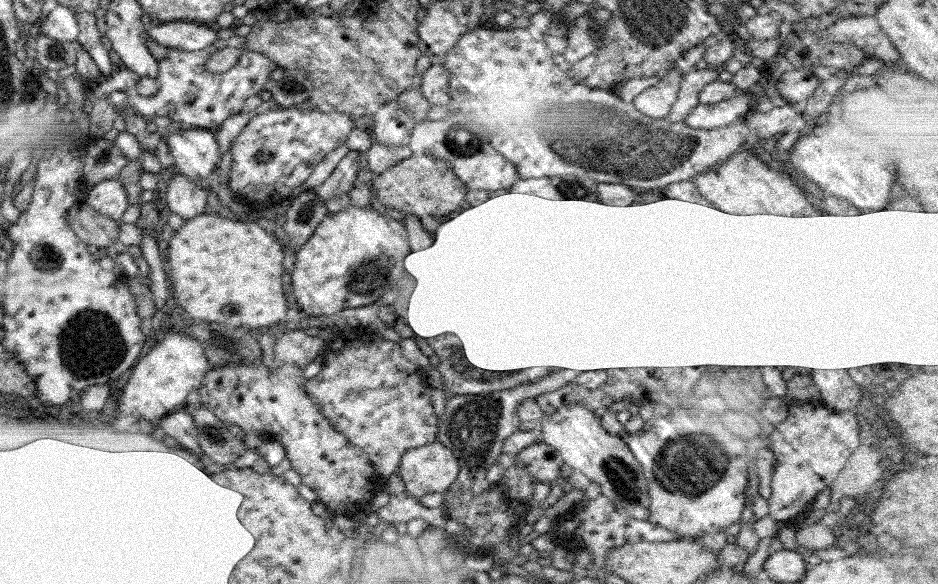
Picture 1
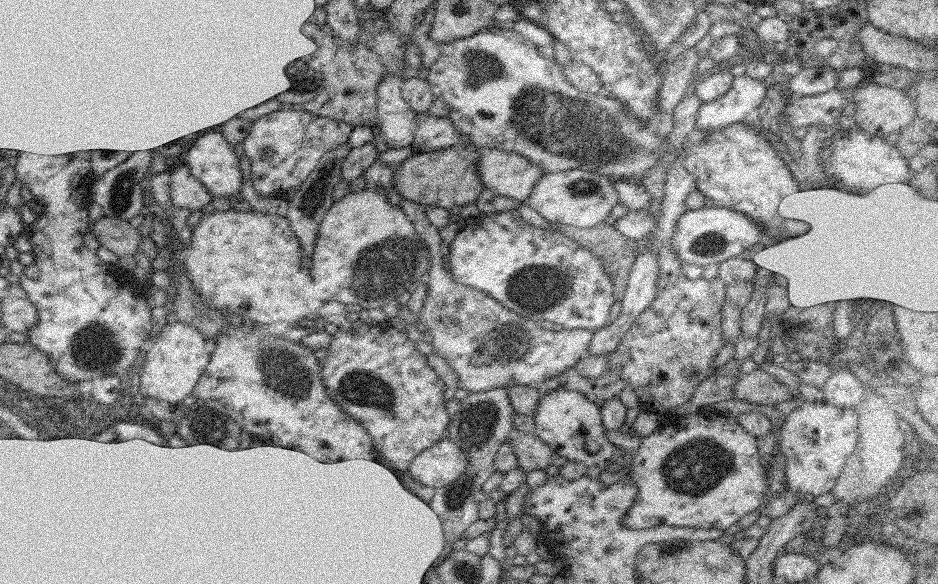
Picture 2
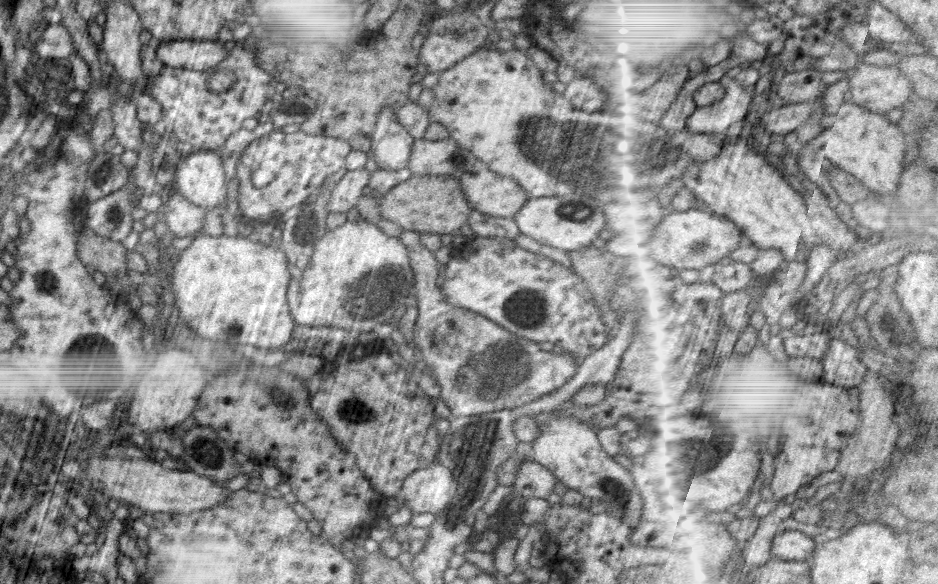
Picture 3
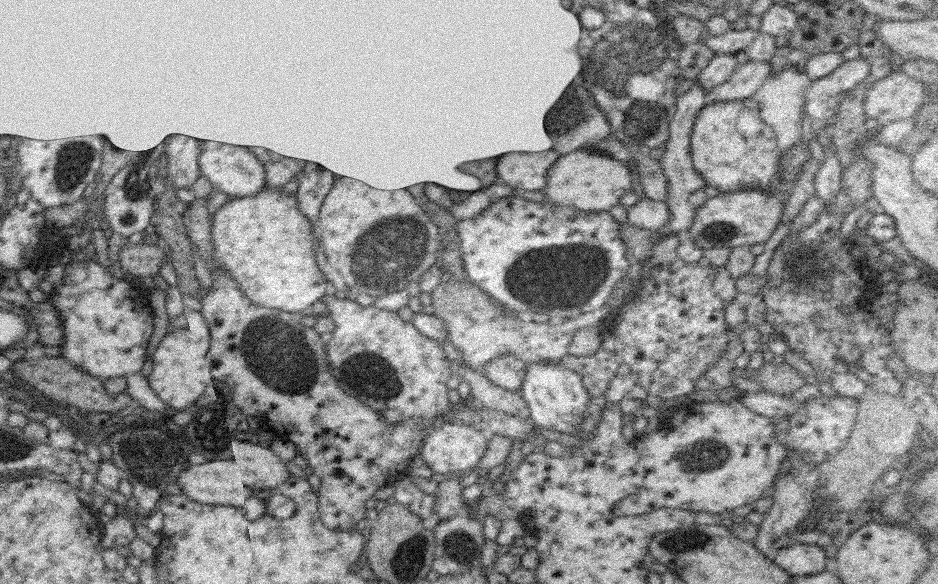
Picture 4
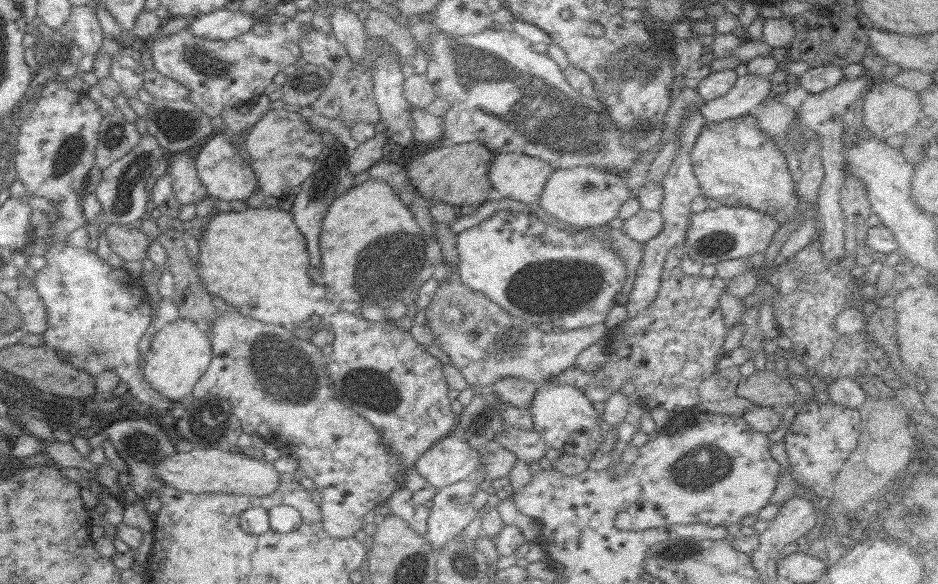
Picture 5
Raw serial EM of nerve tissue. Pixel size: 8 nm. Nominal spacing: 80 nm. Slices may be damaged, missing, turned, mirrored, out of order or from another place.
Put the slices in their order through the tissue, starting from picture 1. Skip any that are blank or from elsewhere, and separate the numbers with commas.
1, 3, 2, 5, 4

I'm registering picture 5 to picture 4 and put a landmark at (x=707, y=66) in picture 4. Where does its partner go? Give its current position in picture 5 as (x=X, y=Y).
(x=711, y=78)

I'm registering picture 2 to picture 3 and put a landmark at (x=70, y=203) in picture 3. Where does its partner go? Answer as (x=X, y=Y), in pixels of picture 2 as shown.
(x=73, y=181)

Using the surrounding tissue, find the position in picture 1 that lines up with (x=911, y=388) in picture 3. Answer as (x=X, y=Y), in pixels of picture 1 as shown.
(x=908, y=410)

